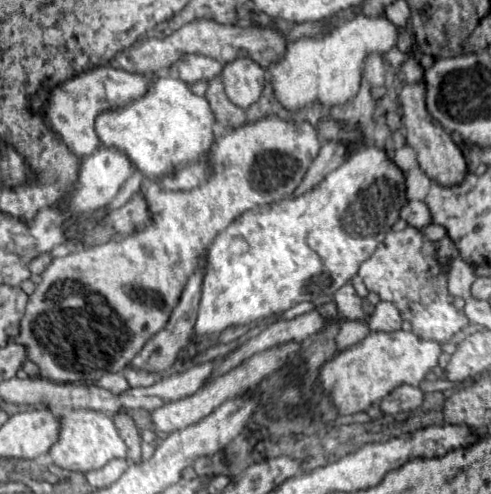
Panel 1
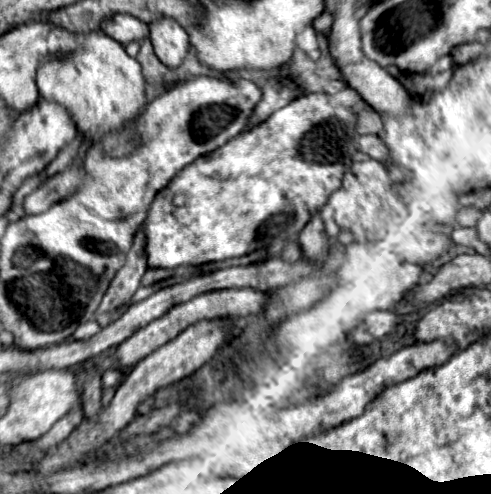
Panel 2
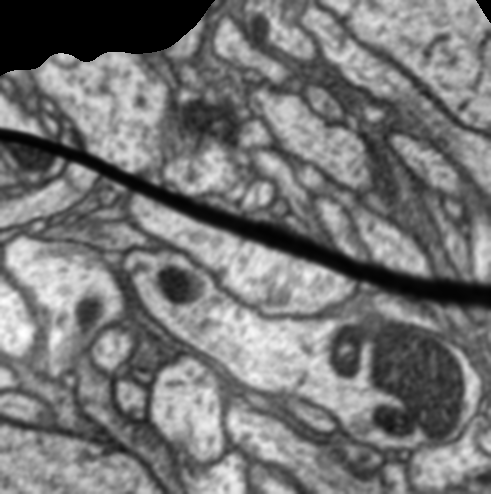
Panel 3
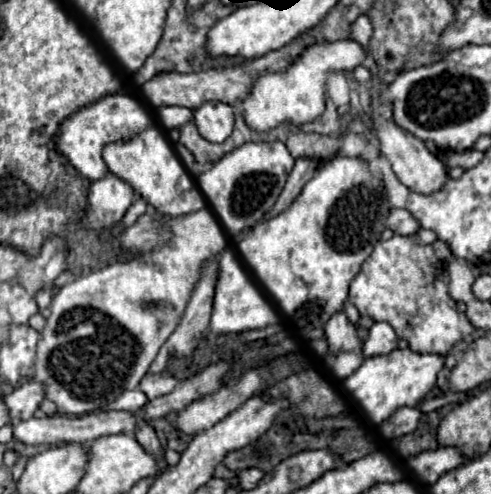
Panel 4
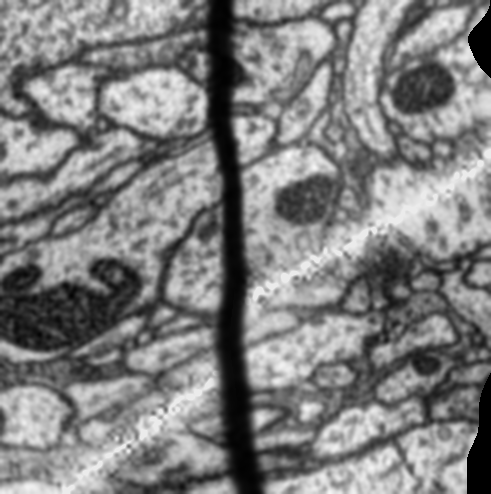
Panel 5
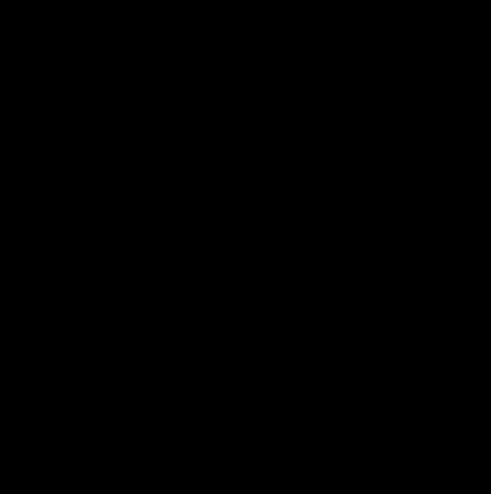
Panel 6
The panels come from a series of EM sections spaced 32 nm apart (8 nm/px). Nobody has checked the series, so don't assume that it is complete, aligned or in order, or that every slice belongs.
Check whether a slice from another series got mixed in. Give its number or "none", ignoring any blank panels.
none

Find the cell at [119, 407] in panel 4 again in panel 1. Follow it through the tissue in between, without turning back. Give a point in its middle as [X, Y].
[115, 384]

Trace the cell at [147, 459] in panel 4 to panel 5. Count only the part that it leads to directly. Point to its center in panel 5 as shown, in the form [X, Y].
[35, 413]

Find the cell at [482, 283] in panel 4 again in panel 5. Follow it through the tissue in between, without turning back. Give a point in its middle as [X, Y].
[430, 281]

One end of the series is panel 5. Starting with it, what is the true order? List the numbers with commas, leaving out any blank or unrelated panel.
5, 3, 2, 1, 4

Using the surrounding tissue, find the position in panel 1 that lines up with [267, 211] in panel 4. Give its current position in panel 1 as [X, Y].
[286, 192]

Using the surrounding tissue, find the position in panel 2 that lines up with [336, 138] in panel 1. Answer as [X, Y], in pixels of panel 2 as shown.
[276, 87]

